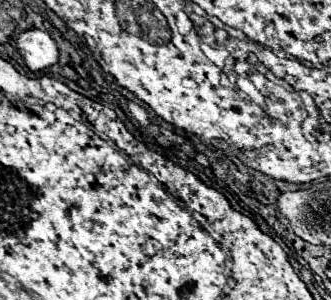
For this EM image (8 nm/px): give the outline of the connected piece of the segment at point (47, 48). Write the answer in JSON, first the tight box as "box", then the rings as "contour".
{"box":[17,30,59,72],"contour":[[[27,30],[17,38],[17,50],[31,72],[53,66],[59,60],[55,40],[43,30]]]}

